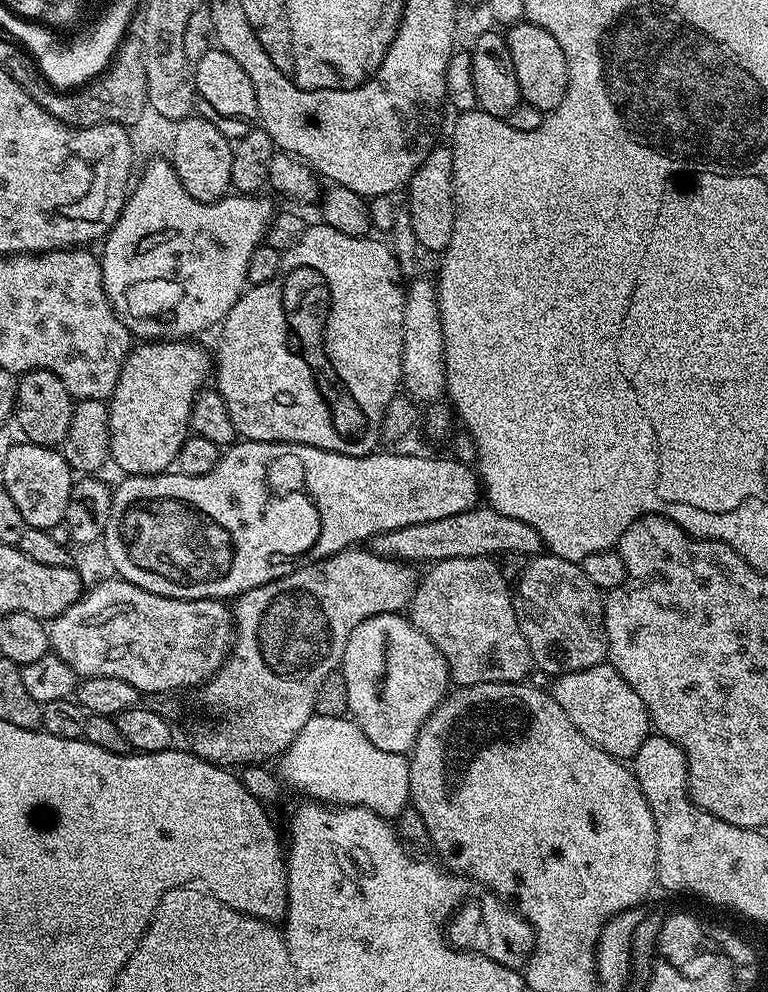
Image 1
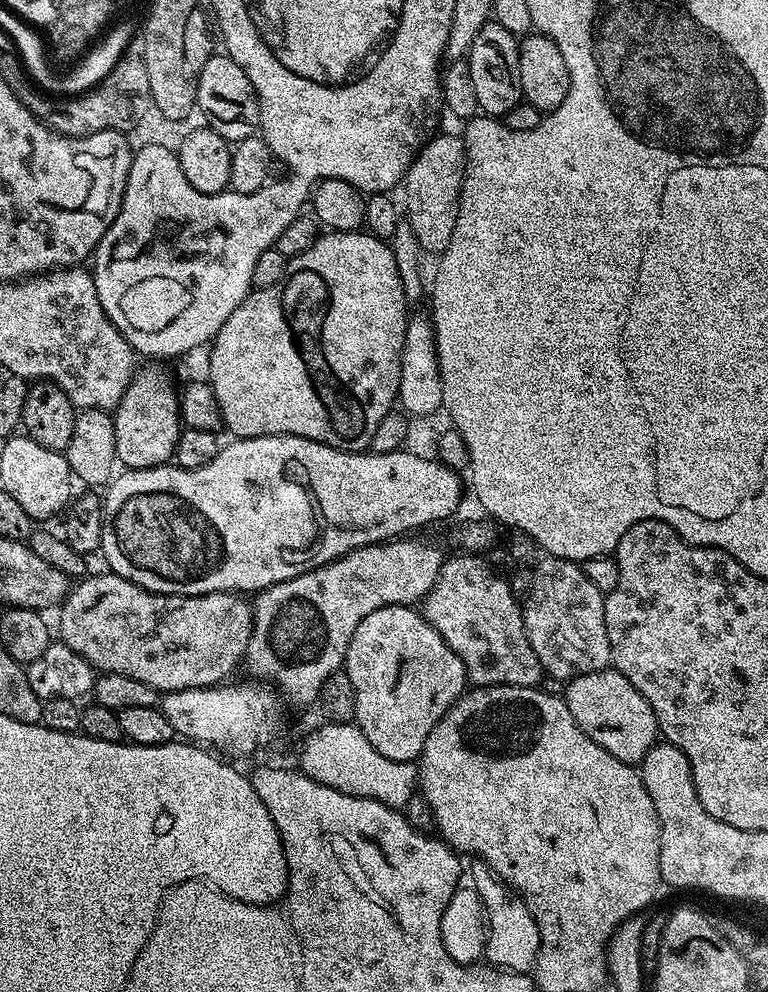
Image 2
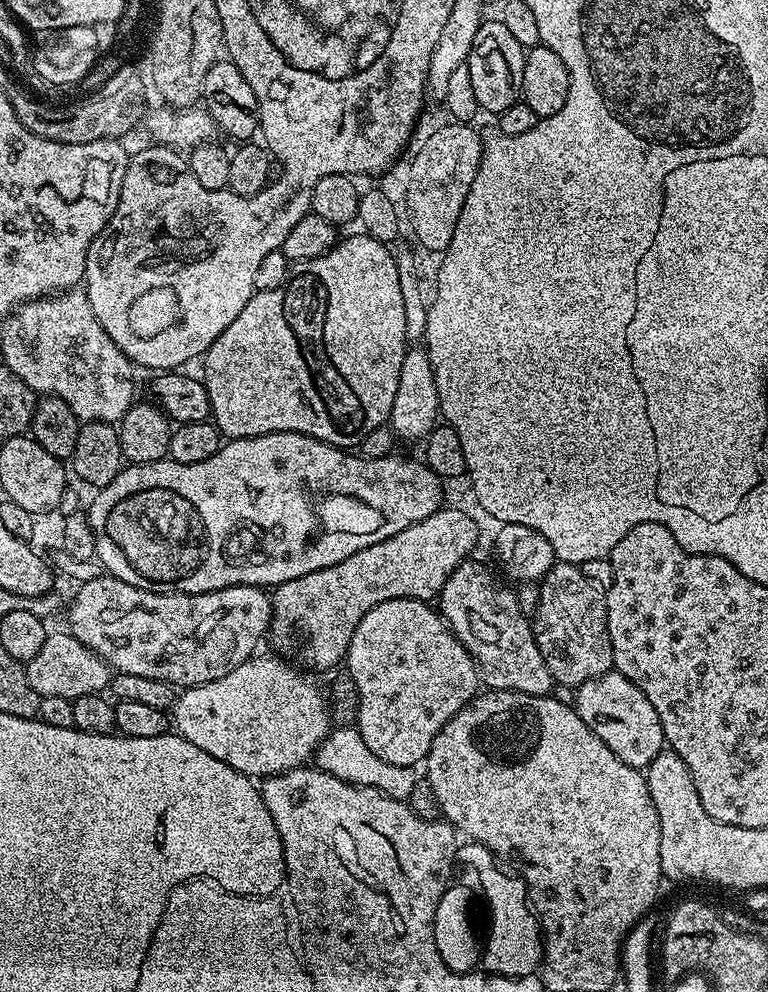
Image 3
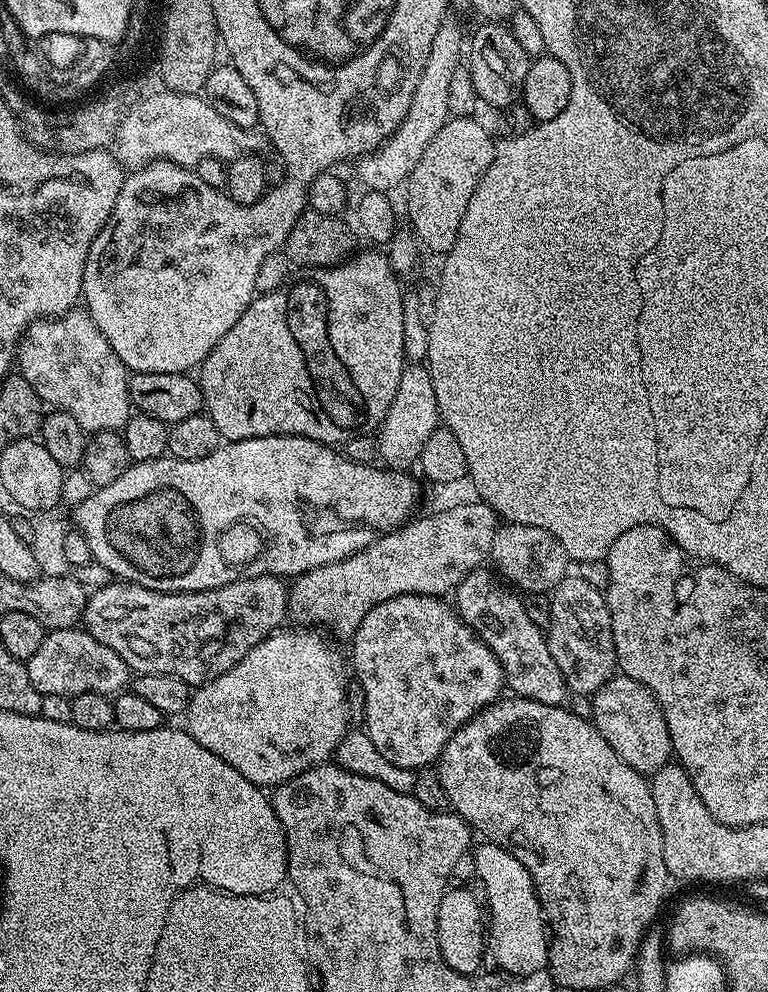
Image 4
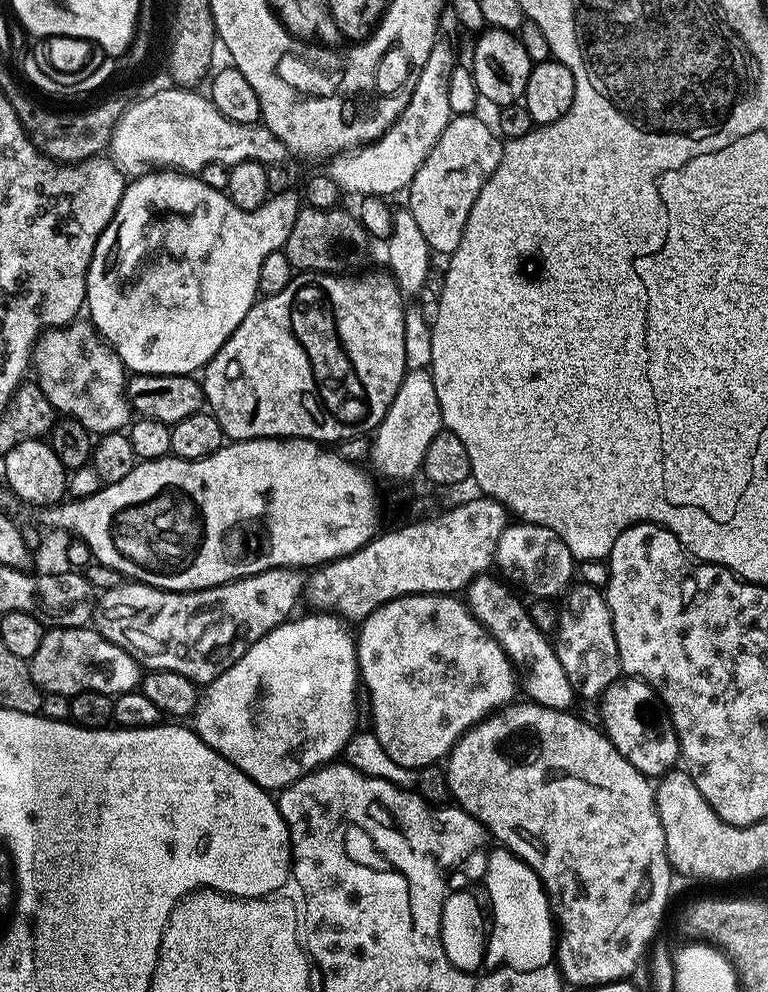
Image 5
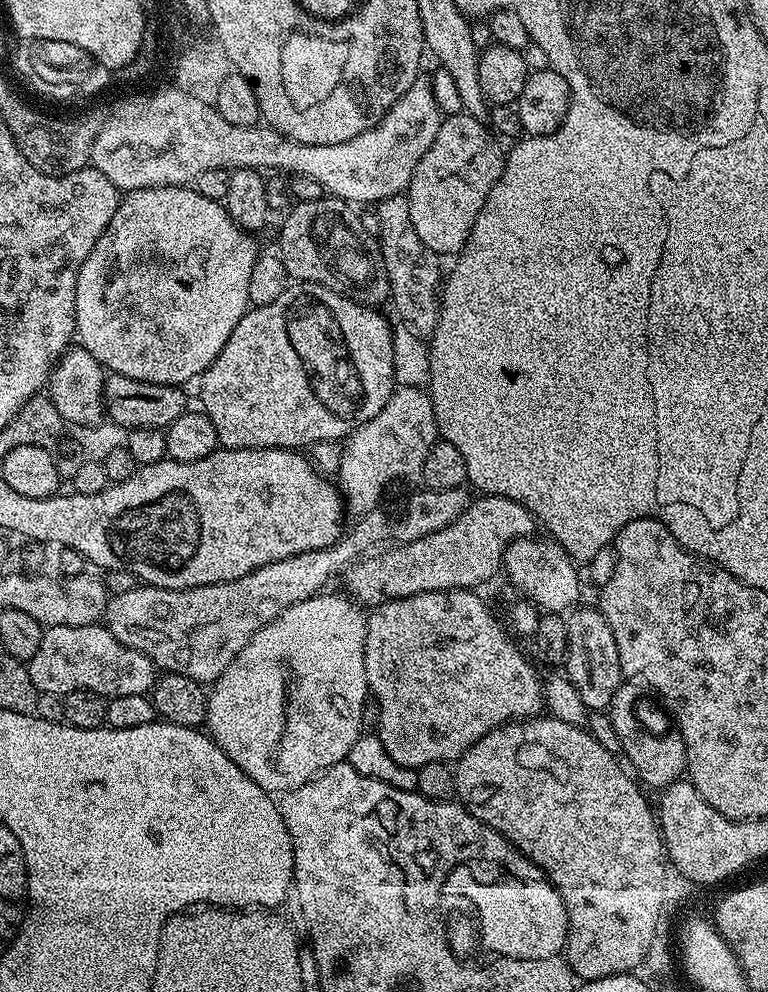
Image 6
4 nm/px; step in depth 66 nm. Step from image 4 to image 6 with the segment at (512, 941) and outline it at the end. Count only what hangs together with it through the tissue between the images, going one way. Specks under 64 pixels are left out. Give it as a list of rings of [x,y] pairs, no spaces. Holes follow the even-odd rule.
[[[523,878],[516,880],[500,880],[498,882],[475,883],[475,900],[480,905],[482,918],[488,924],[504,924],[504,955],[503,959],[536,961],[542,958],[556,957],[567,947],[568,915],[564,900],[555,887],[547,881],[527,881]]]

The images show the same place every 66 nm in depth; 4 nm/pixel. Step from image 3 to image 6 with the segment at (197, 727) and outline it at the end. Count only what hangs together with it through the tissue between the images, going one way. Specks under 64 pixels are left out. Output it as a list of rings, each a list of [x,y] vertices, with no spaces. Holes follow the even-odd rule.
[[[325,590],[290,606],[286,610],[282,610],[282,614],[278,614],[278,618],[274,618],[274,622],[262,626],[262,630],[258,630],[258,634],[254,634],[254,638],[250,638],[250,642],[238,654],[238,658],[234,658],[234,662],[230,662],[230,666],[214,681],[208,692],[207,735],[211,736],[212,741],[227,754],[230,762],[234,762],[234,766],[238,766],[238,770],[242,770],[242,774],[249,776],[254,783],[262,786],[262,790],[269,794],[283,794],[294,790],[298,786],[310,782],[327,768],[345,763],[350,754],[350,746],[354,746],[354,742],[358,742],[358,738],[362,735],[362,714],[365,705],[370,700],[366,662],[364,661],[364,643],[368,625],[366,612],[351,596],[347,594],[339,596],[338,593],[332,591]]]

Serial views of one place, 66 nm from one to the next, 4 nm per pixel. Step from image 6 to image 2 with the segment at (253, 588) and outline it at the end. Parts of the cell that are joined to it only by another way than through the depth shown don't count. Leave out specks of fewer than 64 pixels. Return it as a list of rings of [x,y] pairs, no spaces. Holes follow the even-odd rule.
[[[104,570],[104,573],[101,576],[95,576],[95,574],[89,574],[83,579],[79,581],[80,584],[71,589],[68,595],[64,597],[62,601],[62,607],[59,609],[60,612],[60,632],[58,628],[58,636],[59,639],[66,646],[70,646],[70,650],[74,650],[77,652],[79,656],[82,658],[86,658],[86,662],[90,662],[92,667],[99,670],[100,672],[113,672],[114,674],[126,674],[126,678],[138,678],[138,682],[146,682],[146,686],[154,686],[156,691],[163,694],[166,692],[177,692],[178,690],[186,690],[187,688],[210,688],[221,682],[227,681],[229,679],[228,676],[232,671],[235,670],[236,667],[241,667],[242,661],[245,659],[248,643],[250,642],[250,638],[252,637],[252,606],[251,603],[243,595],[234,593],[234,592],[215,592],[214,594],[206,594],[205,596],[160,596],[156,592],[148,592],[145,588],[140,588],[137,584],[130,583],[126,578],[122,578],[121,576],[117,576],[115,572],[111,570]]]

